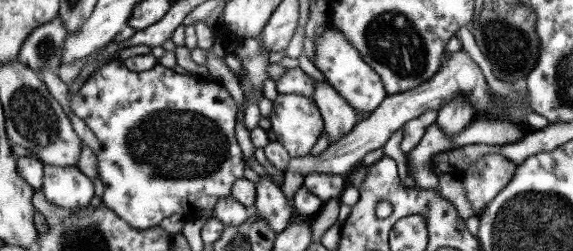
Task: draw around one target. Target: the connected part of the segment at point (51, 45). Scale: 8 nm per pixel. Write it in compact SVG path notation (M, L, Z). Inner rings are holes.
M55 16L50 22L45 22L24 39L16 61L27 66L33 73L39 74L41 69L49 69L54 74L58 73L58 61L61 46L65 36L68 35L61 17Z

